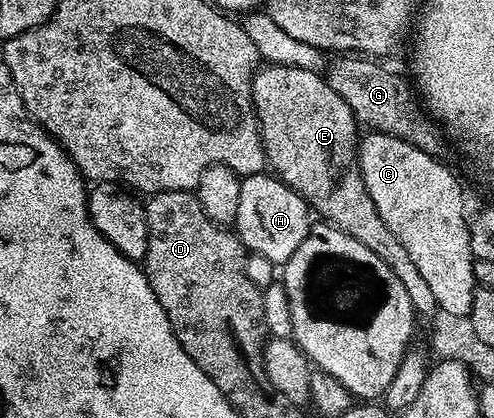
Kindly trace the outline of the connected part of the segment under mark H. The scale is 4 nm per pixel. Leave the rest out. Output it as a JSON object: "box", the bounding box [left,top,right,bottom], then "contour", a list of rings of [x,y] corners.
{"box":[232,173,312,265],"contour":[[[273,173],[245,176],[240,182],[240,201],[237,202],[232,224],[238,240],[247,252],[255,251],[276,265],[284,265],[300,249],[300,241],[308,237],[312,226],[312,208],[302,196]]]}

